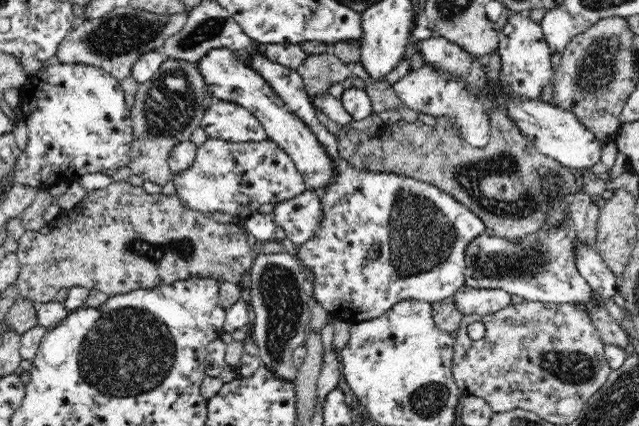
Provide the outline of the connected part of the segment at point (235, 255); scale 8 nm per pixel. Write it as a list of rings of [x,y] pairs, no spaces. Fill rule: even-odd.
[[[113,182],[107,188],[86,192],[76,206],[54,220],[47,235],[27,230],[19,239],[16,251],[21,271],[16,278],[19,297],[47,303],[62,289],[82,286],[107,296],[129,294],[137,289],[169,286],[189,278],[214,278],[241,288],[250,284],[250,270],[255,254],[237,222],[219,223],[210,214],[192,209],[181,197],[149,194],[131,182]]]

